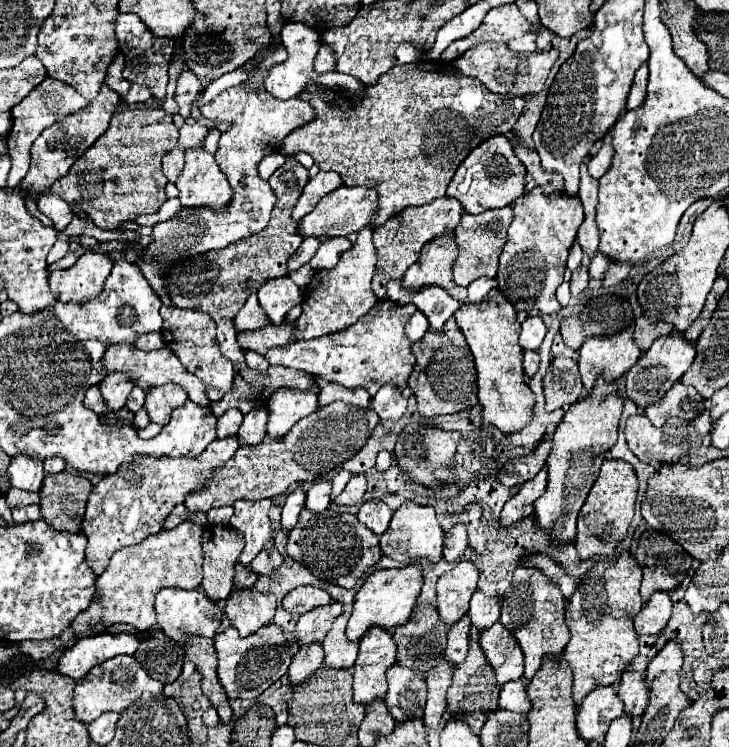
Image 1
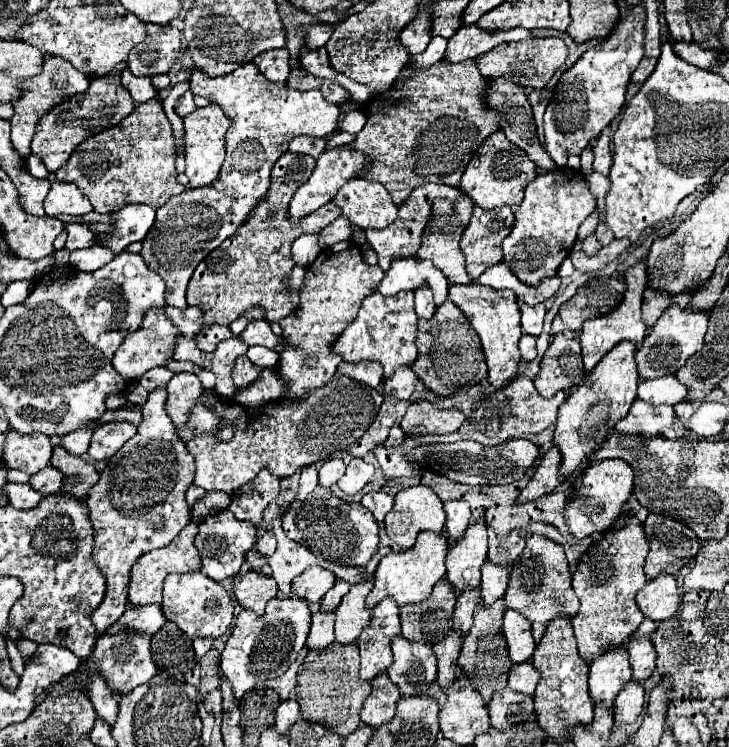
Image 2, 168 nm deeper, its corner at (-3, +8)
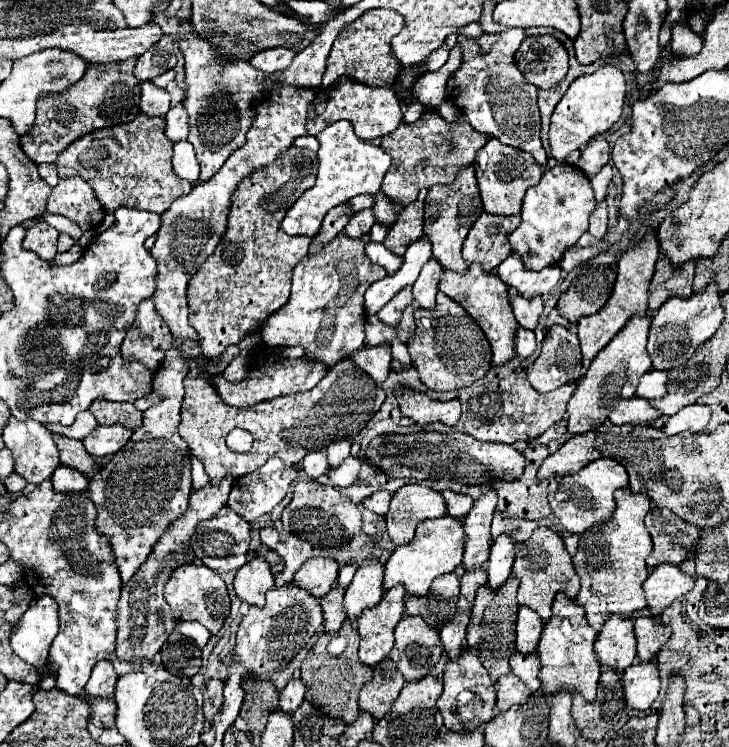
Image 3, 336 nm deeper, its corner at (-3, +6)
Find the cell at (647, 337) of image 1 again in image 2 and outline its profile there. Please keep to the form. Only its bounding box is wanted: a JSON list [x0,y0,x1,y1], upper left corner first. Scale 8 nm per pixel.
[643,288,689,328]

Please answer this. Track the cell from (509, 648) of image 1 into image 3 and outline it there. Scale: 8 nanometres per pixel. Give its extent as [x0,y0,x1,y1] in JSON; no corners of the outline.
[517,606,543,654]

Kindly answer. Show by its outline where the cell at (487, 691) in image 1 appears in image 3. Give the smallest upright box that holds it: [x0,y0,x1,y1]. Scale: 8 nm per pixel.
[467,574,519,680]

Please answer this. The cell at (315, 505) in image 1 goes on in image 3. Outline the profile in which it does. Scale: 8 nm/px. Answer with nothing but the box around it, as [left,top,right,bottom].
[327,438,351,468]

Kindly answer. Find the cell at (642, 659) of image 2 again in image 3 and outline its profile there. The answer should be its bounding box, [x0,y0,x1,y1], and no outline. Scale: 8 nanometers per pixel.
[635,614,671,660]

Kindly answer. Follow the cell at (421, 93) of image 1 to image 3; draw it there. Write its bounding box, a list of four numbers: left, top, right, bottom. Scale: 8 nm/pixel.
[381,108,487,206]

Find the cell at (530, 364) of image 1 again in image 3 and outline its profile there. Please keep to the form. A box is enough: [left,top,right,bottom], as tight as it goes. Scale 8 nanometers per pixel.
[515,328,535,358]

